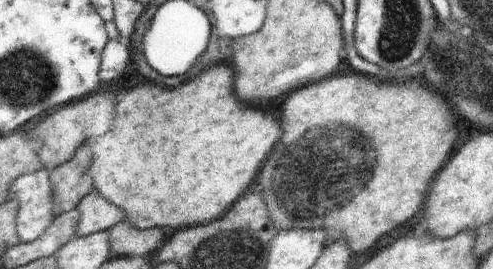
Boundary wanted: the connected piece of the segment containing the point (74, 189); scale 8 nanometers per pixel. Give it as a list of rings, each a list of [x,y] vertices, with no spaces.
[[[85,143],[75,156],[49,171],[55,190],[55,213],[71,211],[88,194],[95,191],[93,178],[86,172],[92,161],[92,149]]]

